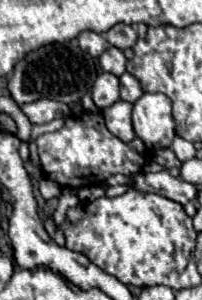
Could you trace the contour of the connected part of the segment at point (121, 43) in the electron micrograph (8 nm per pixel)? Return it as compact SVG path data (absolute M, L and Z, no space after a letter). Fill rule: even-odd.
M116 24L114 28L110 28L110 30L104 34L104 38L106 38L112 46L124 50L124 48L132 48L138 36L136 36L136 32L132 30L132 26L128 26L128 24Z

